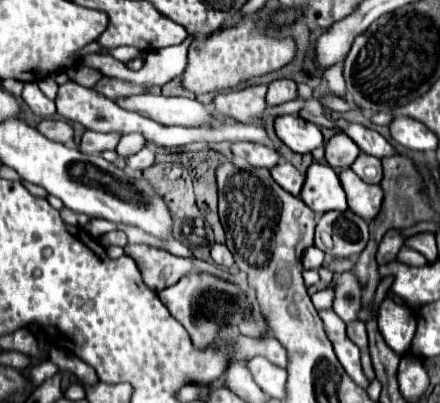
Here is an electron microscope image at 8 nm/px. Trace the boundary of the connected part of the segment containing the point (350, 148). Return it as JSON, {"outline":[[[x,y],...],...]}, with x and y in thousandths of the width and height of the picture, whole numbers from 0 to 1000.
{"outline":[[[761,330],[739,355],[739,395],[757,419],[798,414],[798,404],[807,400],[807,390],[816,380],[820,380],[820,370],[784,330]]]}

